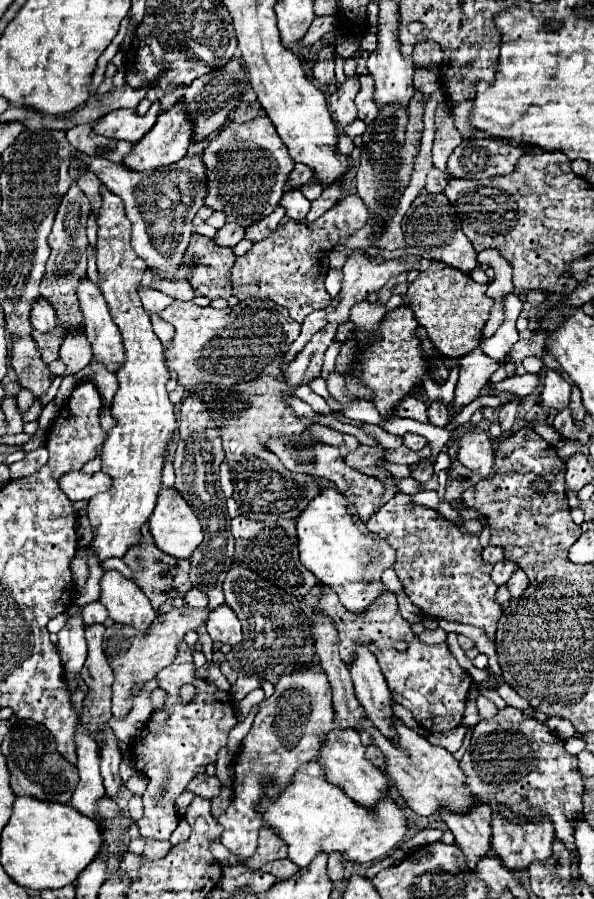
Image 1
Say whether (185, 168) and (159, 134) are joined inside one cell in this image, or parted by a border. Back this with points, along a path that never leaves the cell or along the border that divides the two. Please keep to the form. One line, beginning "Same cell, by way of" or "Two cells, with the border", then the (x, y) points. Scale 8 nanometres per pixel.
Two cells, with the border (122, 162), (122, 165), (132, 169), (132, 171), (144, 172), (172, 165), (172, 163), (176, 163), (176, 161), (180, 161), (180, 159), (186, 156)

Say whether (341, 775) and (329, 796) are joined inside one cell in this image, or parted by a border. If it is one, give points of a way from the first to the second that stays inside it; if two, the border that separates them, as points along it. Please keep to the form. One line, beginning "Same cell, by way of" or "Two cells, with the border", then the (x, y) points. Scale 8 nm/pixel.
Two cells, with the border (316, 761), (324, 766), (325, 778), (333, 786), (340, 787), (352, 801), (361, 805), (364, 809), (368, 809)

